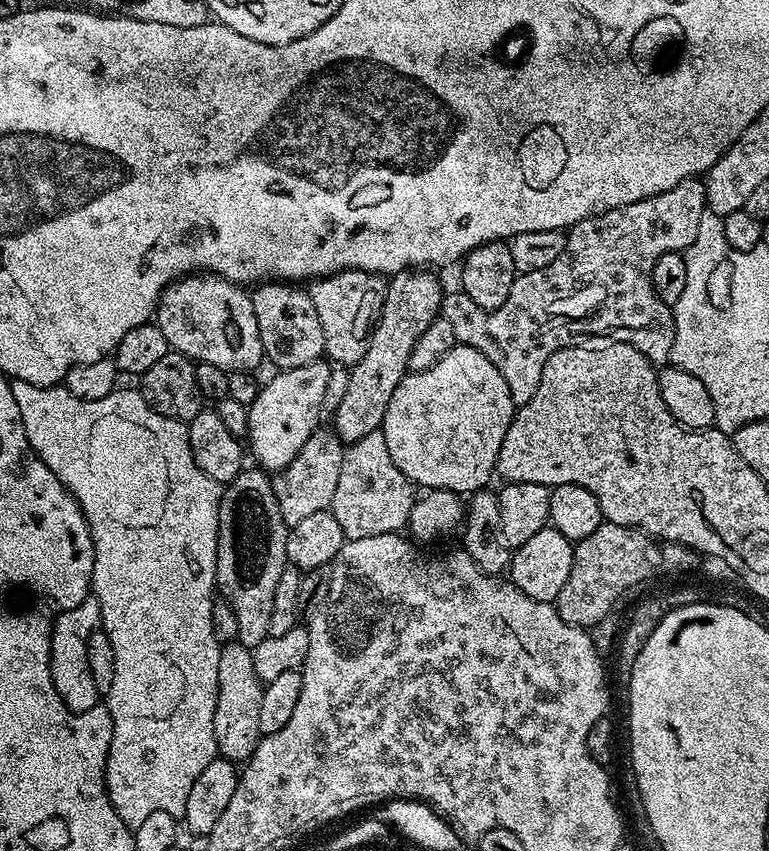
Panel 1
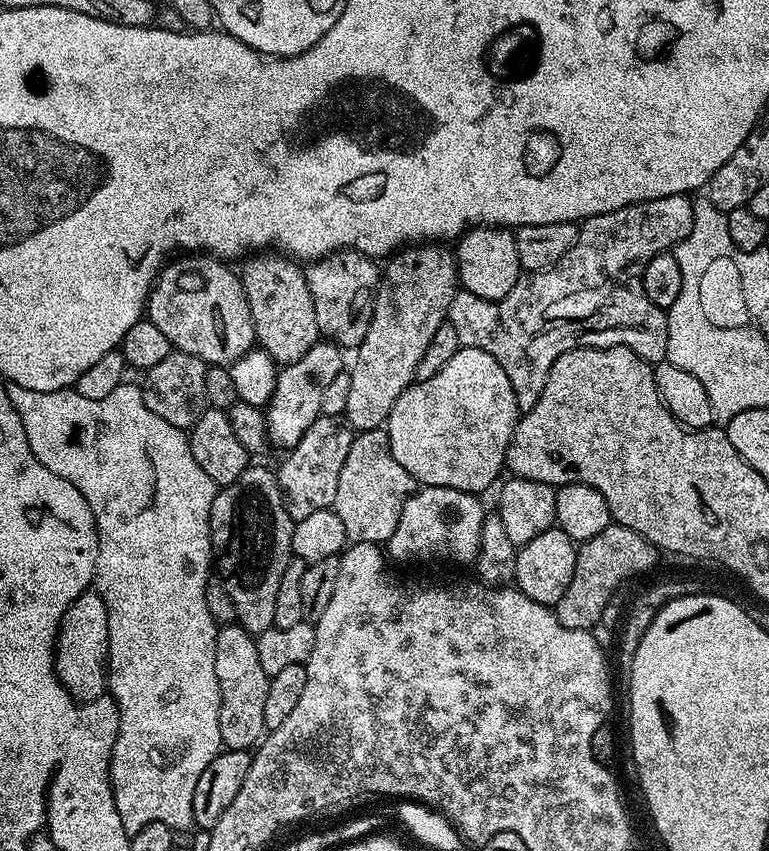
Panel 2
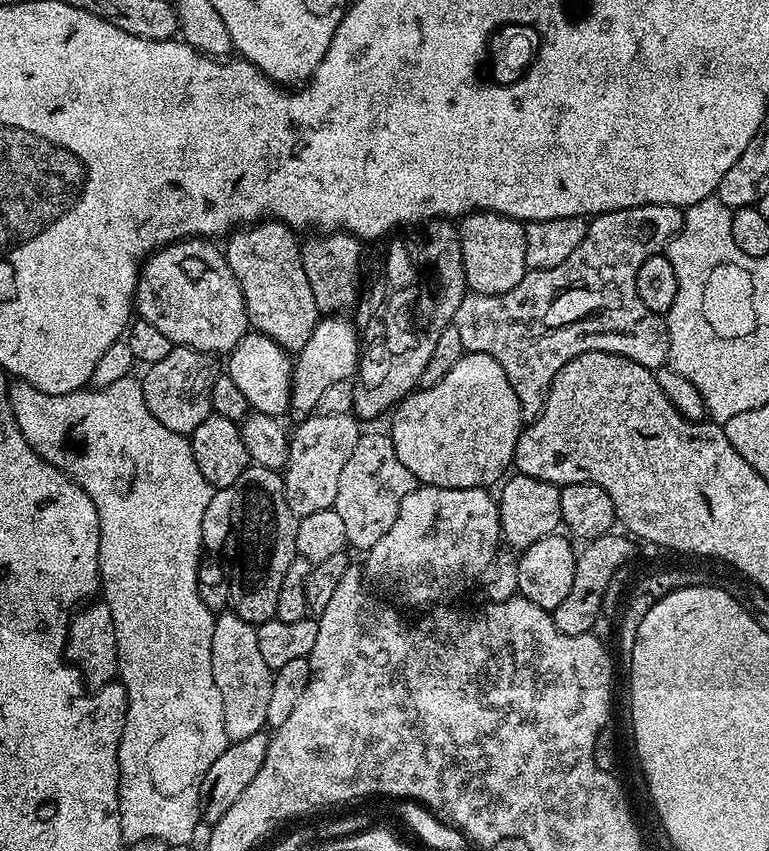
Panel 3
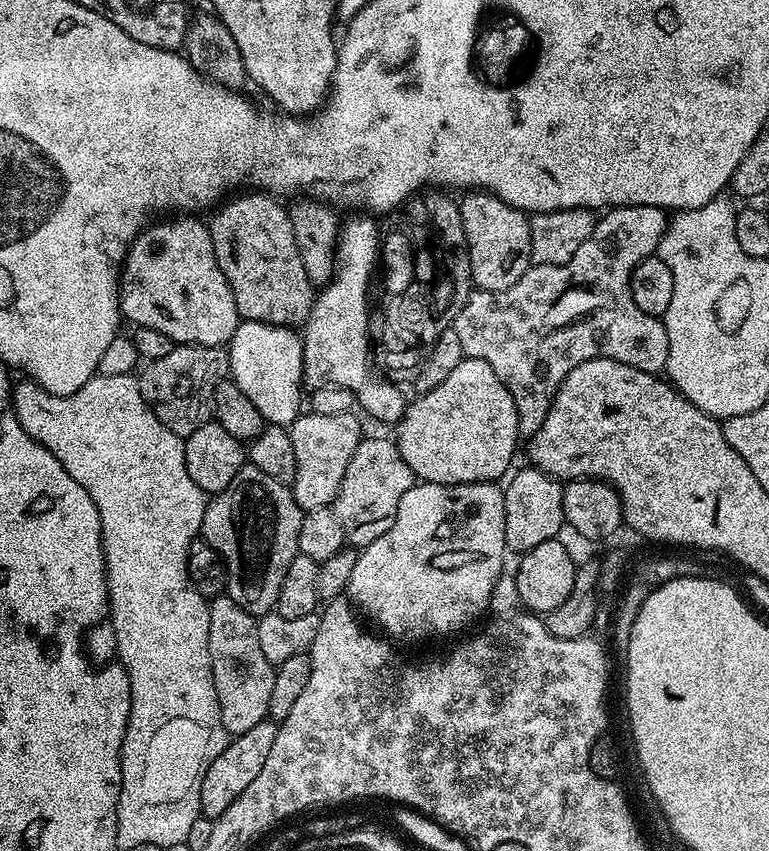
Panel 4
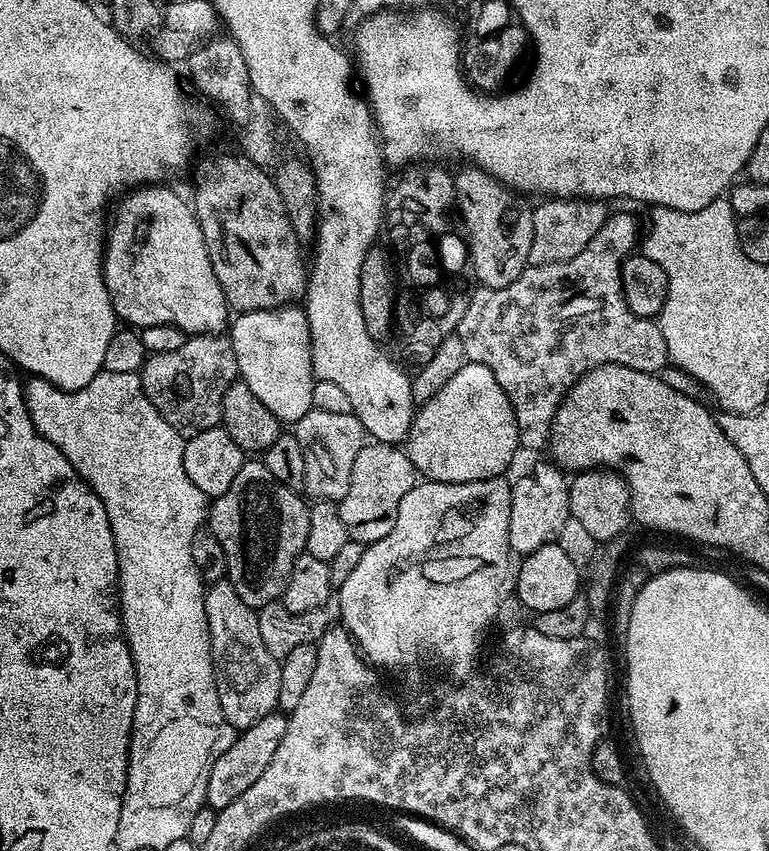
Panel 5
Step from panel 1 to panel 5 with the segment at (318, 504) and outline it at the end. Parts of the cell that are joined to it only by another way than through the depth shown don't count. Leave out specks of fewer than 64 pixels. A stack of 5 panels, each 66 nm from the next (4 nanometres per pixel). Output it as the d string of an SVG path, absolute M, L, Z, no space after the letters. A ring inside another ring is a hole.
M312 408L294 424L294 435L298 446L302 446L302 458L306 462L303 491L316 500L340 501L346 490L350 490L350 473L354 471L354 458L358 458L358 450L362 450L366 443L366 433L360 419L352 414L330 414L326 410Z

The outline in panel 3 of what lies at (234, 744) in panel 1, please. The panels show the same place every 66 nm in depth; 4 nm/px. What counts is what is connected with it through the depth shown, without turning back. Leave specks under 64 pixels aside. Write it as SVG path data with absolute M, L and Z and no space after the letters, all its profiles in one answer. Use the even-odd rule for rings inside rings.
M231 610L219 613L214 622L210 666L214 670L214 682L218 682L222 694L222 722L226 722L229 741L250 738L250 734L258 734L266 728L266 709L274 670L266 666L262 658L256 629L257 625L238 618L238 614Z

